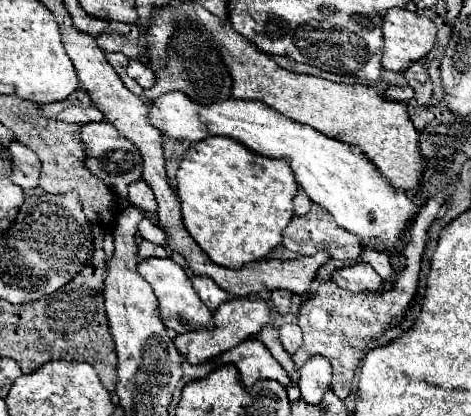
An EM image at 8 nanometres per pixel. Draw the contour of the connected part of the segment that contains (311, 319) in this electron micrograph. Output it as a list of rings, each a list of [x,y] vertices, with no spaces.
[[[437,194],[437,198],[431,198],[425,204],[425,208],[417,214],[417,220],[409,232],[407,248],[405,248],[409,268],[405,268],[401,272],[401,276],[397,278],[397,282],[391,290],[349,292],[349,290],[341,290],[337,284],[327,280],[327,282],[319,282],[317,292],[311,292],[301,302],[297,324],[303,330],[303,344],[293,354],[293,362],[297,368],[301,368],[311,356],[321,354],[321,356],[329,358],[329,362],[333,366],[333,392],[341,400],[345,400],[353,388],[355,372],[357,372],[357,368],[359,368],[359,364],[367,352],[367,342],[371,338],[377,338],[391,322],[399,322],[403,310],[407,310],[407,306],[411,304],[411,300],[417,292],[419,260],[421,260],[423,246],[427,242],[427,228],[433,222],[433,218],[437,216],[443,200],[445,200],[445,196]]]

